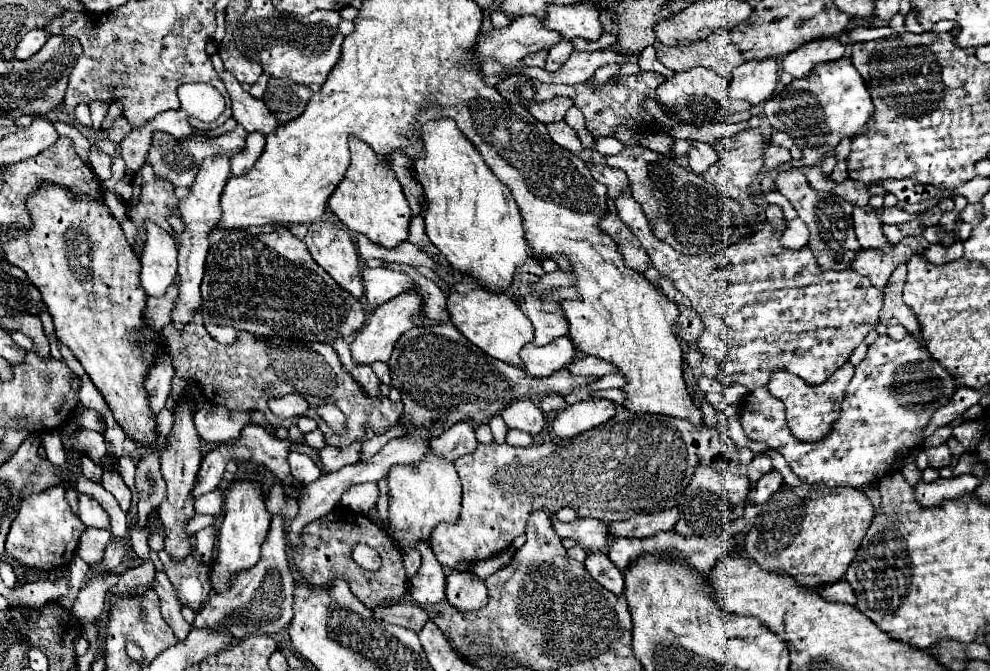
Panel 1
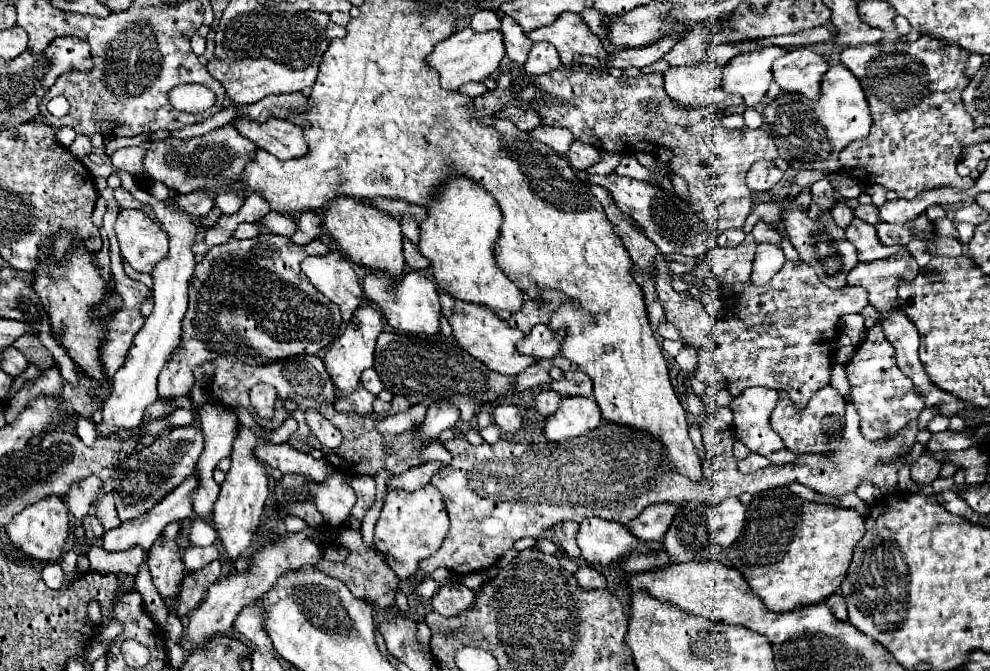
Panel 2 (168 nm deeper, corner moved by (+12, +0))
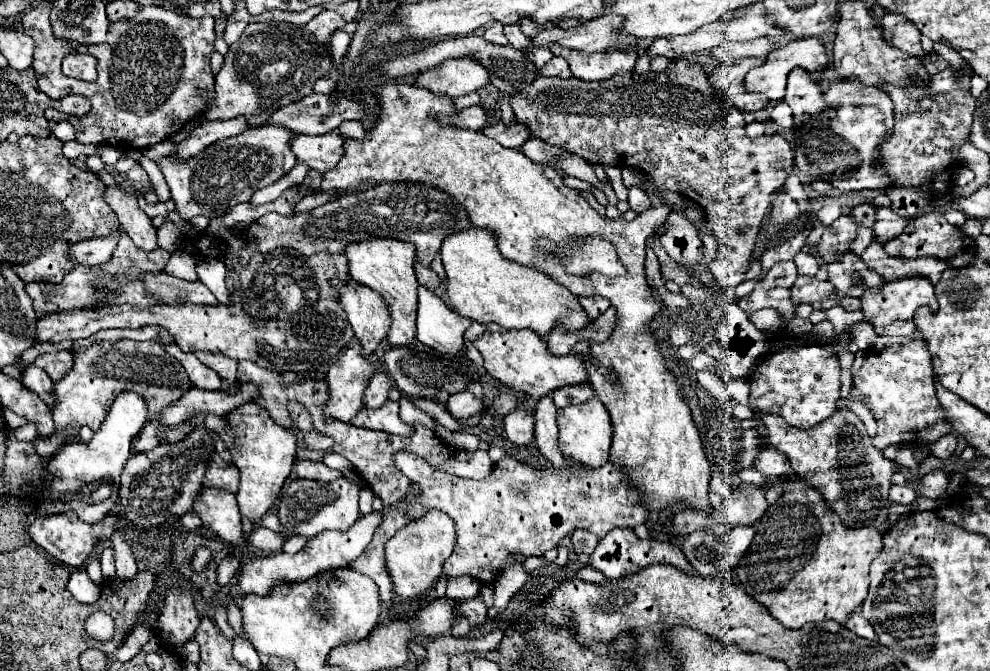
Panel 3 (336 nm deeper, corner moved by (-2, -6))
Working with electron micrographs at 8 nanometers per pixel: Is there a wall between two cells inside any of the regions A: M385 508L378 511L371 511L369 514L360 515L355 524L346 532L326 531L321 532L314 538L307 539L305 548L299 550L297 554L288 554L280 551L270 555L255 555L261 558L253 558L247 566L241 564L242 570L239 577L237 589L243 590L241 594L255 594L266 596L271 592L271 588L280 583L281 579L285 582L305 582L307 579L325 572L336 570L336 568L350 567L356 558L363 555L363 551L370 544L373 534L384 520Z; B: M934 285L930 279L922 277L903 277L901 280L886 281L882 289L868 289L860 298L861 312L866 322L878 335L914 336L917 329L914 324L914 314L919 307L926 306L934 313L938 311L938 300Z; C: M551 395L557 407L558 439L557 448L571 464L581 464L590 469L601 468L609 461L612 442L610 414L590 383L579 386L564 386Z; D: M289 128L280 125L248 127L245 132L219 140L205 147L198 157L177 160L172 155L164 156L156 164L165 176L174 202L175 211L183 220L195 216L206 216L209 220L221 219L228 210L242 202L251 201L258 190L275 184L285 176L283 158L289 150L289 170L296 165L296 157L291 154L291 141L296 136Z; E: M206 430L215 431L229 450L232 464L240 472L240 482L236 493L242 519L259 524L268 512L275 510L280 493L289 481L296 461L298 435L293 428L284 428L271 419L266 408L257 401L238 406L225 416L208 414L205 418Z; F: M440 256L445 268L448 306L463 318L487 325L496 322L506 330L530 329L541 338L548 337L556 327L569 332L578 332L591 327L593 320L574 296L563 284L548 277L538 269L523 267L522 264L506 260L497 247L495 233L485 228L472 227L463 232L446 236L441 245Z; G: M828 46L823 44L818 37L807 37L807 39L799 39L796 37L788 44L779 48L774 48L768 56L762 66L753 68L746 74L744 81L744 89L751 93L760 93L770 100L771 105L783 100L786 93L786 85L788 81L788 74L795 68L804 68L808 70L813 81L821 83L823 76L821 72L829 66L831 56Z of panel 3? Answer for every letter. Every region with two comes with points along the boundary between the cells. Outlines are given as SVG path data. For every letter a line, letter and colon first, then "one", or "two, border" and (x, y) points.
A: one
B: one
C: two, border (595, 397), (593, 396), (582, 402), (557, 409)
D: one
E: one
F: one
G: one

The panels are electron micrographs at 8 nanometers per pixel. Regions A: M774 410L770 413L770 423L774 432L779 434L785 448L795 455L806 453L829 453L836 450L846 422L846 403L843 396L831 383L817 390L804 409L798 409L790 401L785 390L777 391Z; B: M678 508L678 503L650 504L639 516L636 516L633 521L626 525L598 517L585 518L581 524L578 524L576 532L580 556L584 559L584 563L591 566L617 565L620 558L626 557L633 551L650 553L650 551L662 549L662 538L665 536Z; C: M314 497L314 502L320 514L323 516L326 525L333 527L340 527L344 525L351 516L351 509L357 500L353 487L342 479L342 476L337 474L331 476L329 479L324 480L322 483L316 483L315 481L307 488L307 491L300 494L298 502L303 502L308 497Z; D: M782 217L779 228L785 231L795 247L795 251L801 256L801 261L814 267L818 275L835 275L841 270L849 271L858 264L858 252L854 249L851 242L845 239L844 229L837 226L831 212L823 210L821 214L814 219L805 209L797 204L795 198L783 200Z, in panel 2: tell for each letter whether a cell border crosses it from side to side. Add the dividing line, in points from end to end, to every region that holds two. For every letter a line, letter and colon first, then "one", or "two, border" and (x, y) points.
A: one
B: two, border (626, 524), (626, 527), (642, 541), (658, 540), (660, 542)
C: one
D: one

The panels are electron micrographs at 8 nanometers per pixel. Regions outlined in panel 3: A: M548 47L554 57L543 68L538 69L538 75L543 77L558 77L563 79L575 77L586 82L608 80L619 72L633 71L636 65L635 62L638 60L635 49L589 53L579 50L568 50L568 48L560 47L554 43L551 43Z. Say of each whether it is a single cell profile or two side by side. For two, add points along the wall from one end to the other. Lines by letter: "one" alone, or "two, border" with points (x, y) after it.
A: two, border (554, 56), (562, 57), (565, 60), (572, 76)

